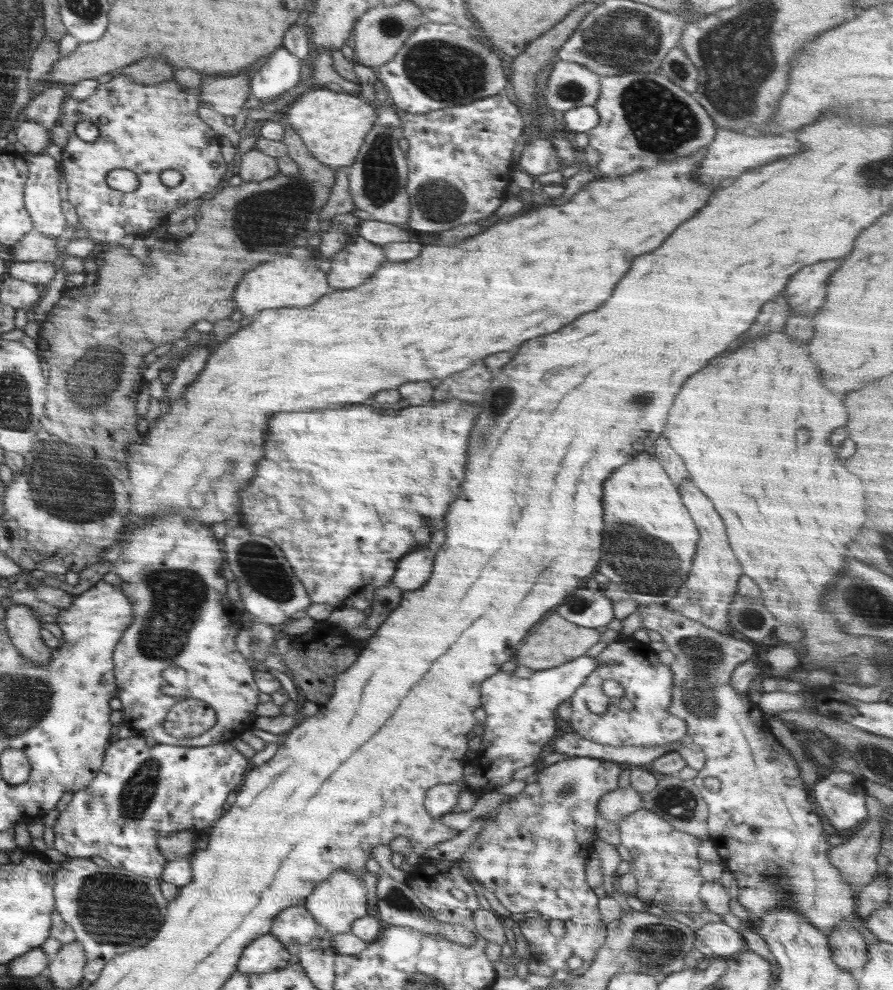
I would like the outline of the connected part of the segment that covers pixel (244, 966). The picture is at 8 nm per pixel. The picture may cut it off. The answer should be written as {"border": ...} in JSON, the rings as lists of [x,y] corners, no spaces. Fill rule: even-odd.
{"border":[[[270,933],[264,934],[244,948],[238,959],[237,970],[254,974],[277,971],[288,965],[290,955],[280,940]]]}

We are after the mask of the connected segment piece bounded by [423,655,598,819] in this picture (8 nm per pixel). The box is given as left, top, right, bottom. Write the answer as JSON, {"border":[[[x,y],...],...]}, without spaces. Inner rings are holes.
{"border":[[[581,656],[556,668],[533,671],[529,678],[516,677],[514,673],[498,671],[480,683],[481,704],[486,712],[481,749],[473,758],[472,774],[462,781],[438,783],[426,791],[423,806],[434,819],[440,819],[457,805],[462,792],[475,792],[480,797],[486,791],[496,791],[500,786],[512,782],[512,774],[523,766],[533,765],[542,750],[556,736],[556,712],[559,704],[566,702],[586,681],[586,677],[597,670],[598,662],[590,656]]]}

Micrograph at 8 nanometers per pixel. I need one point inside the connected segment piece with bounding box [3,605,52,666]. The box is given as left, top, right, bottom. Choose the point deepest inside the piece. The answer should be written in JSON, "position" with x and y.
{"position":[23,629]}

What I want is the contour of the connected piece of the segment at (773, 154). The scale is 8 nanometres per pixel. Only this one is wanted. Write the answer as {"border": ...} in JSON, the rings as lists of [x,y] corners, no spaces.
{"border":[[[718,128],[714,142],[708,146],[708,154],[702,160],[702,166],[698,170],[698,180],[706,182],[706,184],[718,184],[726,178],[732,176],[740,176],[744,170],[748,168],[758,168],[764,164],[770,164],[778,158],[788,156],[790,154],[798,154],[802,152],[802,142],[798,140],[790,140],[784,136],[744,136],[732,130],[724,130]]]}

